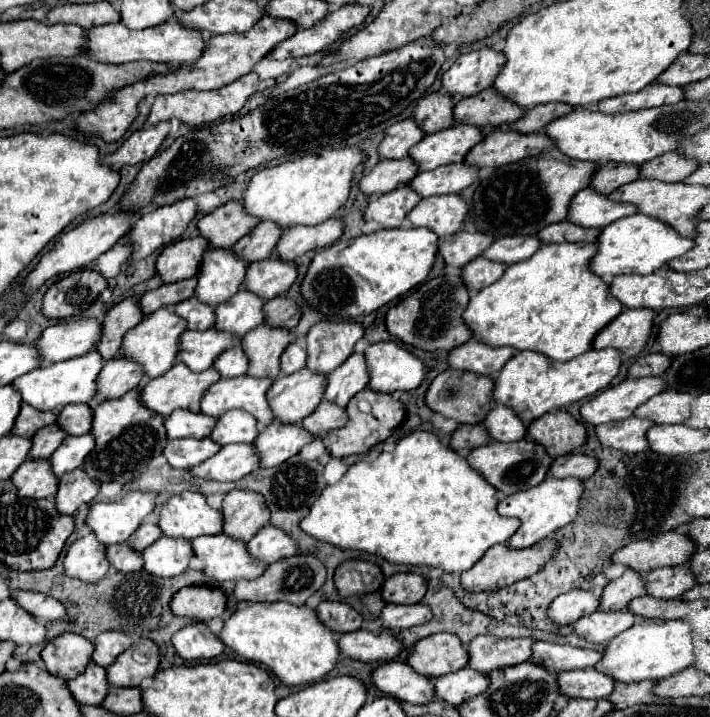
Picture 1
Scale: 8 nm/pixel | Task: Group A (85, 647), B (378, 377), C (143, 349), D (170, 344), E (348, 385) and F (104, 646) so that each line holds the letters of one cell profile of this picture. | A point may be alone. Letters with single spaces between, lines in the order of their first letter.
A
B
C D
E
F

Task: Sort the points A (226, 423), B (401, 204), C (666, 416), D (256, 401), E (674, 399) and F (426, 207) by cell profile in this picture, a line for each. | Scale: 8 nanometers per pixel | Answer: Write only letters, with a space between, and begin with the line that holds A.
A
B
C E
D
F

